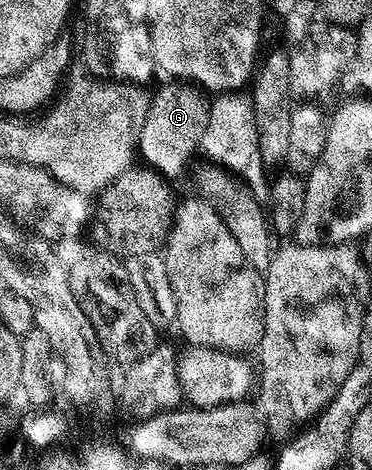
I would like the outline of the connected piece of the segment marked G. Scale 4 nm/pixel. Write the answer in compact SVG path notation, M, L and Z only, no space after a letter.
M175 86L172 92L154 93L139 135L138 155L146 167L164 178L179 176L200 151L207 125L208 99L195 86Z

